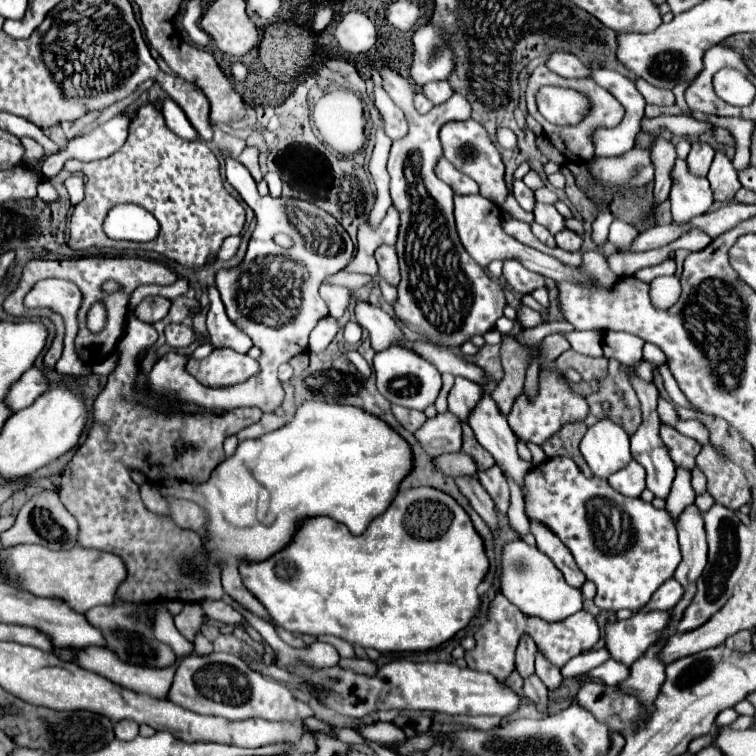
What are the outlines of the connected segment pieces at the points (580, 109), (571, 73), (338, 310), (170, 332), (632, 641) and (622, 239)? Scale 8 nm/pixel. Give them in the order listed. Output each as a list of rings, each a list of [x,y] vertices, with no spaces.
[[[544,86],[536,92],[538,112],[552,124],[578,124],[588,114],[588,98],[568,88]]]
[[[554,52],[548,62],[548,68],[552,68],[552,72],[564,76],[564,78],[590,78],[592,72],[586,64],[582,64],[574,54],[564,54],[564,52]]]
[[[320,286],[320,296],[328,306],[328,316],[332,318],[342,318],[342,314],[346,312],[350,300],[352,300],[352,292],[348,288],[342,286]]]
[[[170,324],[170,326],[166,326],[166,344],[168,346],[172,346],[172,348],[186,348],[194,340],[198,340],[198,336],[192,332],[192,328],[188,328],[184,324]]]
[[[648,612],[648,614],[632,614],[628,620],[616,620],[606,624],[604,648],[608,650],[612,660],[620,660],[630,666],[638,660],[658,638],[660,632],[668,626],[672,612]]]
[[[614,220],[610,226],[610,242],[620,242],[620,246],[630,244],[636,234],[638,234],[638,230],[622,220]]]

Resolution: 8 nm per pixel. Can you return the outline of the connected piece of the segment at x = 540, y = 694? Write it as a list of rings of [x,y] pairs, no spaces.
[[[534,674],[524,682],[524,694],[528,700],[532,700],[538,708],[538,712],[548,714],[548,690],[546,686],[540,682],[540,678]]]

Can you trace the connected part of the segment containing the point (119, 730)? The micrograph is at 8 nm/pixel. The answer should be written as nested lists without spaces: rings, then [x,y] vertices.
[[[120,720],[116,722],[114,732],[118,740],[132,740],[138,736],[138,724],[134,720]]]

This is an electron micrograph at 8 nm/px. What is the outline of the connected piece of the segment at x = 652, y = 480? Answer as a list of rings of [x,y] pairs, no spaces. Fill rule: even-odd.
[[[628,370],[630,378],[632,378],[632,386],[638,394],[638,400],[642,404],[642,424],[638,426],[638,430],[634,432],[634,436],[630,436],[630,450],[632,450],[632,458],[644,466],[646,470],[646,486],[650,492],[654,492],[656,498],[662,498],[666,500],[668,494],[670,494],[670,488],[672,488],[672,480],[674,480],[674,472],[676,472],[676,464],[672,462],[672,458],[668,456],[668,448],[666,444],[662,442],[660,438],[660,418],[658,418],[658,412],[656,412],[656,400],[658,400],[658,390],[652,382],[644,382],[640,380],[632,370]]]

